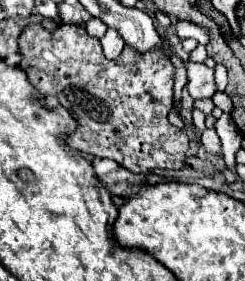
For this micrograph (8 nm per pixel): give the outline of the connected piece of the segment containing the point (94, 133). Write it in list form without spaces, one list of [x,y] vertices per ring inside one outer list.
[[[66,23],[54,31],[46,31],[42,25],[26,25],[18,41],[22,53],[20,67],[28,73],[30,83],[42,95],[56,97],[58,103],[64,105],[78,121],[78,129],[70,135],[72,149],[94,157],[114,159],[134,173],[146,173],[152,169],[180,171],[186,167],[186,151],[190,143],[188,135],[182,129],[170,125],[166,119],[174,103],[174,65],[172,61],[166,61],[162,53],[138,53],[126,45],[120,57],[110,61],[102,53],[100,41],[86,33],[86,27]]]

